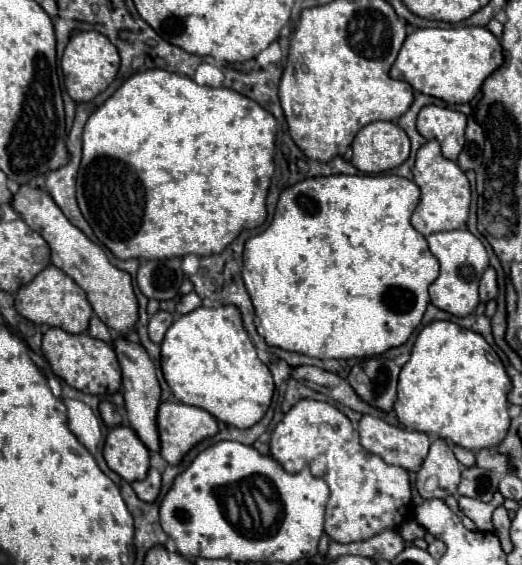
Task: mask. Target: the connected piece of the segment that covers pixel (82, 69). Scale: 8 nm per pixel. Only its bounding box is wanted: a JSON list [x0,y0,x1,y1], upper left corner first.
[61,31,119,103]

